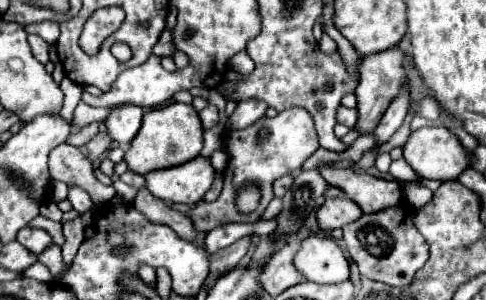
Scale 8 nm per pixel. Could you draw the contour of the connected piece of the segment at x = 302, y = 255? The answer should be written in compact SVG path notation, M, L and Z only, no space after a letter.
M309 236L295 256L297 270L317 284L339 284L349 278L349 262L343 250L327 236Z

